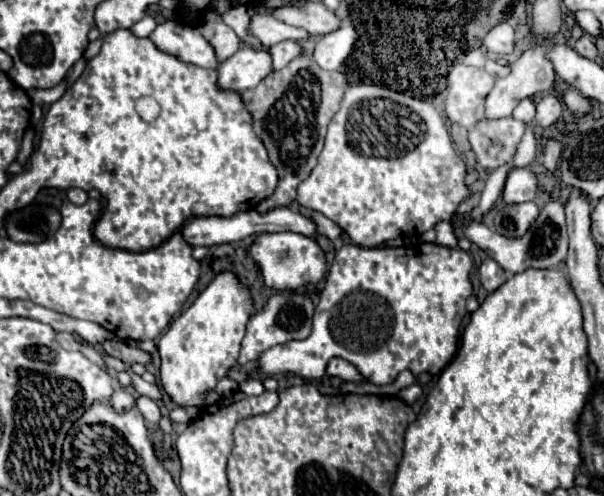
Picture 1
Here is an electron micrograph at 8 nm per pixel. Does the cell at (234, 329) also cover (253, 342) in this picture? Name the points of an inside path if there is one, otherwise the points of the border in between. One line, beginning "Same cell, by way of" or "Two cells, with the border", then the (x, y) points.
Two cells, with the border (238, 366), (237, 362), (239, 359), (239, 352), (242, 344), (242, 339), (244, 339), (245, 337), (246, 325), (248, 324), (250, 317), (254, 313)

